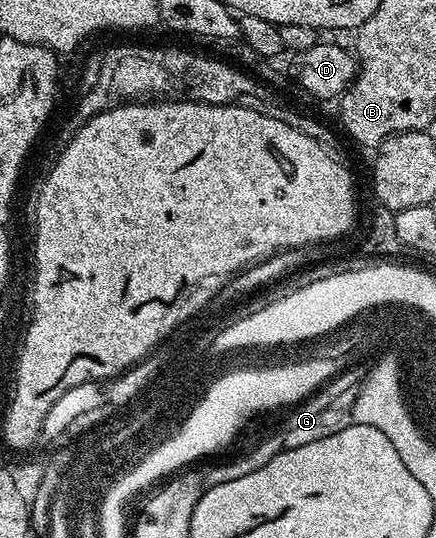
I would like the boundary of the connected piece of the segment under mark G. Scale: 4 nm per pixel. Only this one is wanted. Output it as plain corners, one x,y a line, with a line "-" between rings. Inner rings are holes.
358,365
354,369
342,367
342,371
332,371
323,376
319,384
313,387
313,393
309,393
302,401
283,401
272,405
272,409
257,409
255,414
251,414
250,419
244,419
242,425
232,435
232,440
224,447
215,449
212,457
218,461
246,461
250,457
250,469
262,471
266,464
275,461
283,455
294,452
294,449
305,448
305,445
316,445
318,442
328,442
329,439
337,437
345,428
355,427
358,421
355,420
355,405
358,405
359,397
362,397
365,388
366,373
363,366

